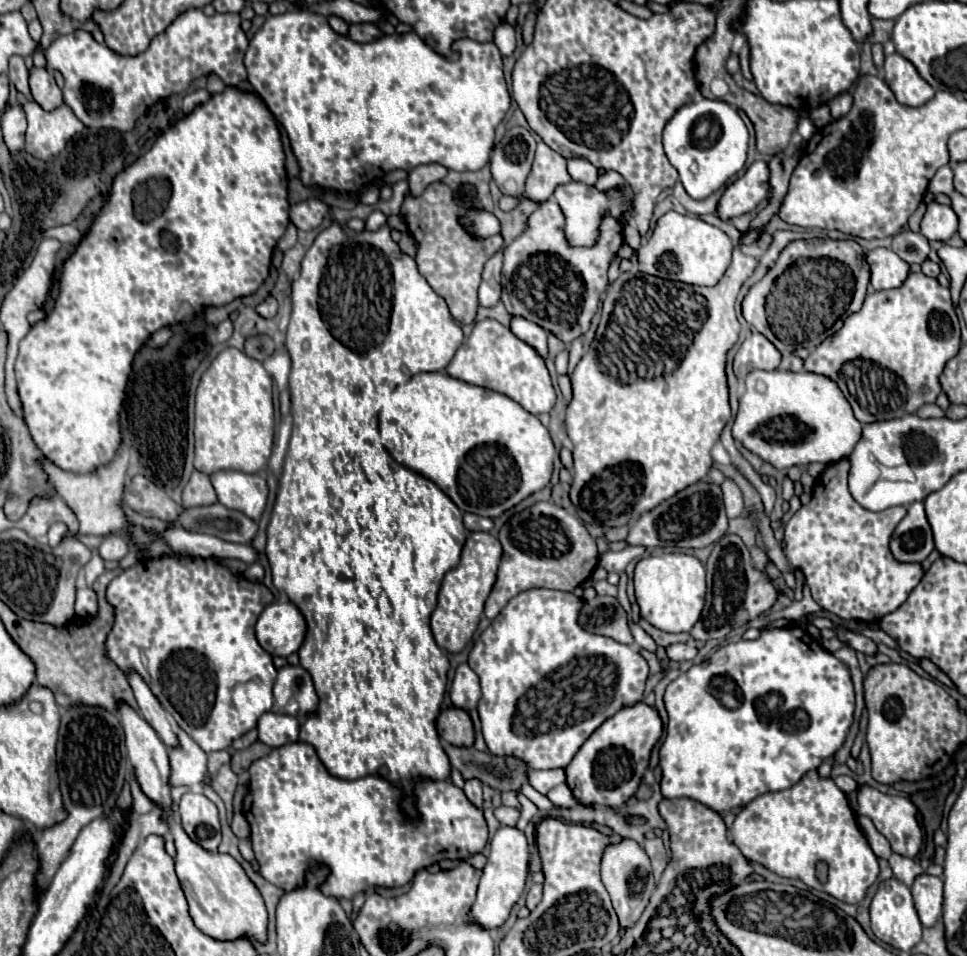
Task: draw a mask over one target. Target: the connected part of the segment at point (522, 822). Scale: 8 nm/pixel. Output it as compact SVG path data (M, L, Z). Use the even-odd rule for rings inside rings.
M522 793L518 794L518 799L521 803L520 809L520 818L516 824L516 827L524 831L530 820L533 816L535 816L538 812L538 808L532 803L527 797L525 797Z

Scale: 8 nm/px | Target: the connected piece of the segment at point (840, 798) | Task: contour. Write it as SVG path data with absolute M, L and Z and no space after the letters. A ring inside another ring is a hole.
M808 771L794 787L778 793L766 793L750 801L734 819L730 829L732 843L742 851L742 855L752 861L768 867L780 877L800 879L812 889L824 891L844 903L860 903L868 891L868 887L878 879L878 857L868 845L862 829L858 827L858 819L848 805L846 795L834 785L830 777L820 777L818 771ZM816 861L828 863L828 881L820 883L816 879Z

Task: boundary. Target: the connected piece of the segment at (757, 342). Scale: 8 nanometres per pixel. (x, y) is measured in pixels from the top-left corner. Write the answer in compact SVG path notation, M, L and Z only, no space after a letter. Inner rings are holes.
M752 331L752 337L748 337L736 357L734 357L734 373L738 379L744 379L750 371L764 369L774 371L780 365L780 351L758 331Z

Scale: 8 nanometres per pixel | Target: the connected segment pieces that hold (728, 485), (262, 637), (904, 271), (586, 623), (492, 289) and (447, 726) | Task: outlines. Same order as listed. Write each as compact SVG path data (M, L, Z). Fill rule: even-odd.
M724 479L724 483L720 485L720 489L722 489L722 499L724 499L726 515L730 519L740 517L744 513L744 501L742 501L742 493L740 493L738 485L732 479Z
M270 603L256 621L256 639L270 655L296 653L306 635L306 621L294 603Z
M874 249L868 253L874 289L896 289L910 275L910 265L900 259L892 249Z
M594 597L592 601L584 601L580 609L580 625L596 635L610 637L618 643L632 645L632 633L628 629L626 613L616 597Z
M502 251L494 253L482 273L480 283L480 305L494 307L500 301L500 269L502 269Z
M450 707L440 713L438 721L438 735L456 747L472 747L474 745L474 727L472 719L466 711Z

